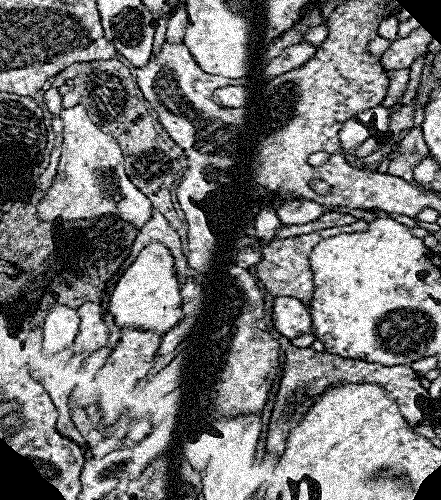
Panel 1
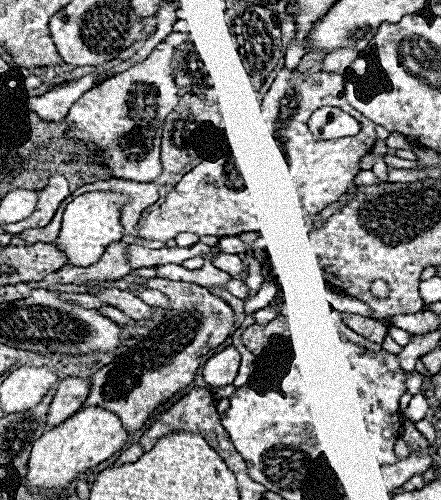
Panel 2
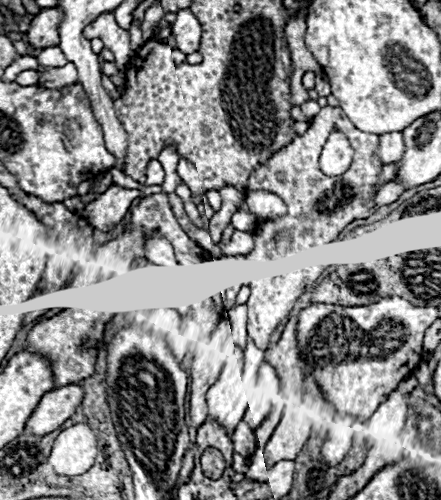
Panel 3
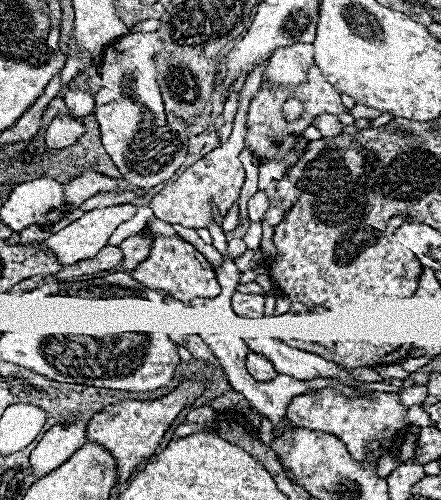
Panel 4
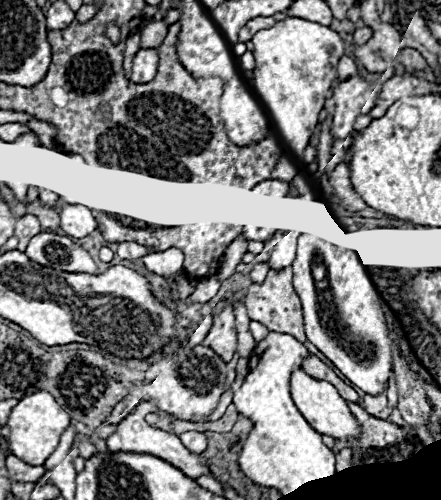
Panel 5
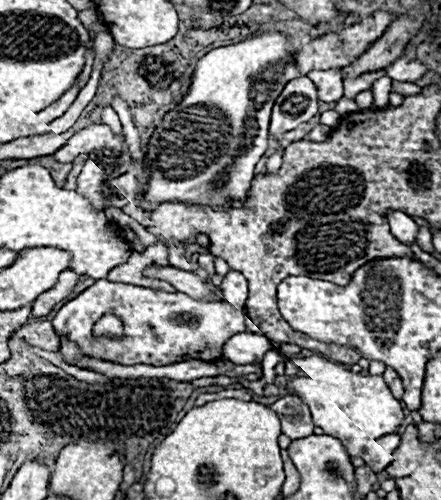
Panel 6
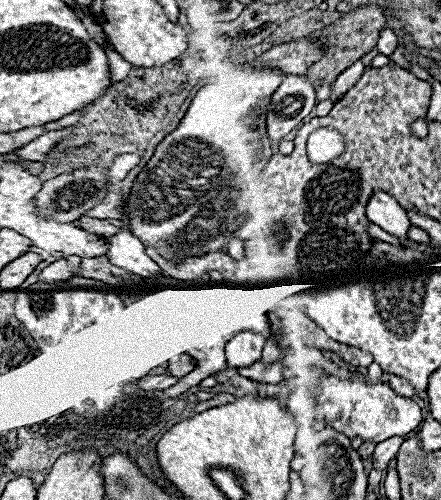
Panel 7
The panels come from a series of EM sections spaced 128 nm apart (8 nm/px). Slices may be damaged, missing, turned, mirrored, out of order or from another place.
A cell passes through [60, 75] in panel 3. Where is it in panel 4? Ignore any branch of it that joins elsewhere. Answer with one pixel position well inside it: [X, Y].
[414, 417]

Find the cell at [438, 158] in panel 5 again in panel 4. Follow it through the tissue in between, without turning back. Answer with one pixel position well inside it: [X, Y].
[203, 483]

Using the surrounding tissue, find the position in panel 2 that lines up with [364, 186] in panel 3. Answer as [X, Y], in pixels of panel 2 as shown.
[289, 103]

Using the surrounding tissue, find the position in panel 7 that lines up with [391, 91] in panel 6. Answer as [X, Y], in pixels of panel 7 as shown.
[387, 69]

